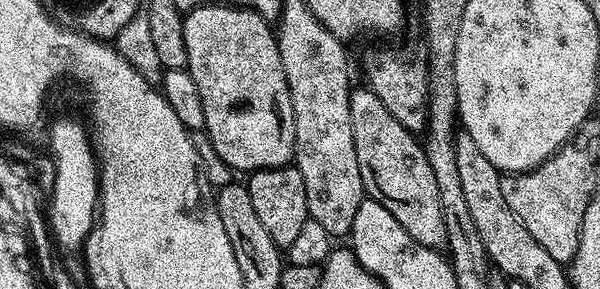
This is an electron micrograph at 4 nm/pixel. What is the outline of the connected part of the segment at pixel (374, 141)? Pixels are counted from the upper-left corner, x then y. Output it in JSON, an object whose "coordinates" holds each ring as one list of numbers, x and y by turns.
{"coordinates":[[368,87,351,88,352,140,356,147,356,164,360,166,362,192,384,211,388,211,416,239,416,243,438,249,446,244,444,211,440,211,440,191,436,187,436,175,428,163,423,142,407,131,380,103,380,99]]}

